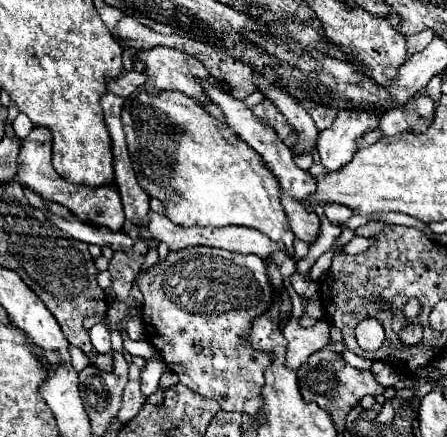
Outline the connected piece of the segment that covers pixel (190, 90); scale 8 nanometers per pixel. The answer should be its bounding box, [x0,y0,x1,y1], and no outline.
[136,46,212,102]

